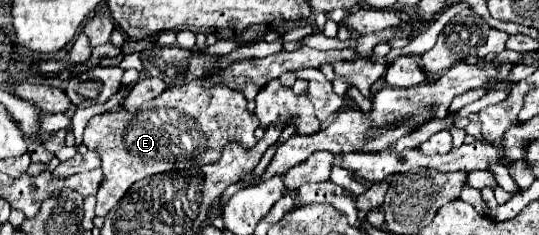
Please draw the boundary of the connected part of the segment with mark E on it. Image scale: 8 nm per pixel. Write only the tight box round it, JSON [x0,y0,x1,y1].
[83,79,259,213]

